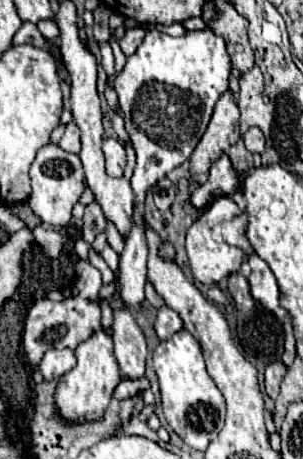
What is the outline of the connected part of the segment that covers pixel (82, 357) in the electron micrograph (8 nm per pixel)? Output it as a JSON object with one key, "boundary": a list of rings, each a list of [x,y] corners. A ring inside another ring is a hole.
{"boundary":[[[97,329],[87,341],[75,349],[77,365],[65,373],[55,389],[55,405],[63,419],[67,421],[85,421],[101,419],[107,409],[113,389],[121,381],[121,371],[113,355],[113,329]]]}

